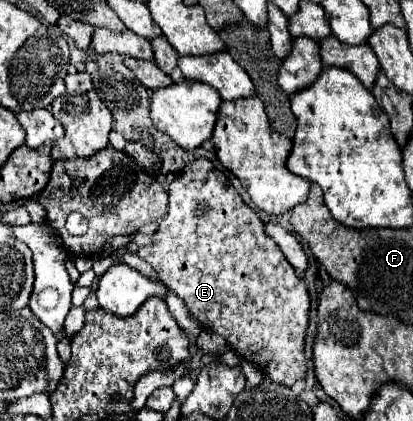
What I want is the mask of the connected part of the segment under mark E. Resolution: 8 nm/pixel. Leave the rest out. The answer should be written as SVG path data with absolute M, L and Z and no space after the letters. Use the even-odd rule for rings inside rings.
M196 158L184 166L184 170L168 184L168 216L160 222L154 240L138 250L138 256L146 260L186 304L190 314L214 334L228 340L230 348L244 360L256 364L270 380L292 386L296 380L306 378L304 336L308 330L310 294L302 278L286 262L278 244L266 234L266 224L260 216L244 204L238 190L230 184L224 170L218 170L208 158ZM206 204L210 208L206 218L194 218L196 206Z

